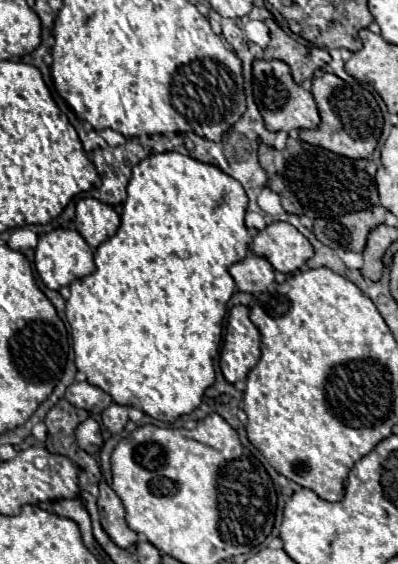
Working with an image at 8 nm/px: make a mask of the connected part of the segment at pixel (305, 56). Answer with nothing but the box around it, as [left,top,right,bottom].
[263,19,330,83]

